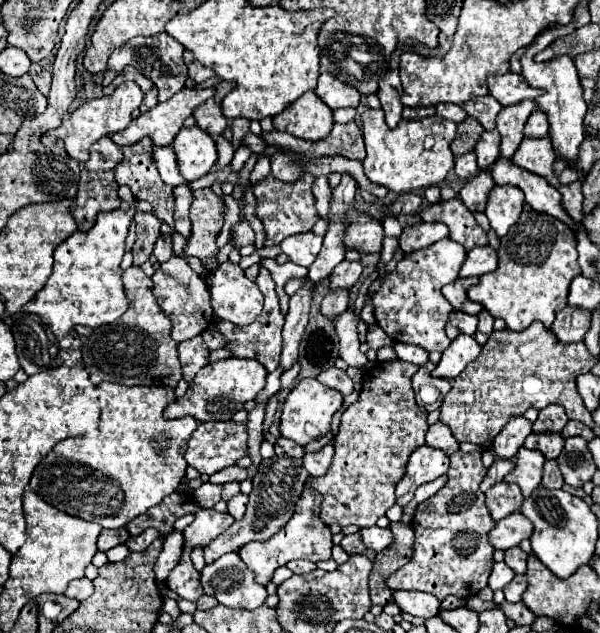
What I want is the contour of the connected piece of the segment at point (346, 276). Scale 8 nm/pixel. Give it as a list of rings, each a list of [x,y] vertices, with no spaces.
[[[343,260],[339,266],[335,266],[329,288],[331,290],[351,290],[359,280],[361,270],[363,270],[361,262],[345,262]]]

